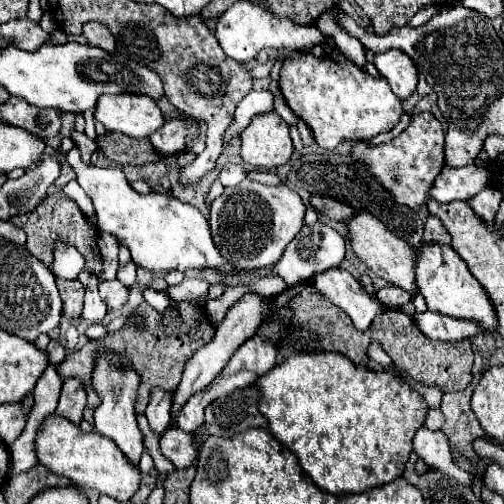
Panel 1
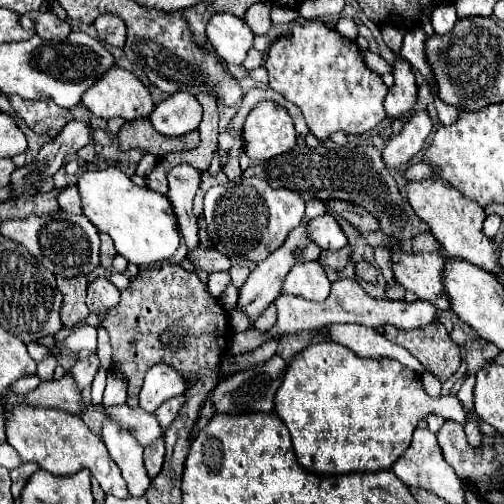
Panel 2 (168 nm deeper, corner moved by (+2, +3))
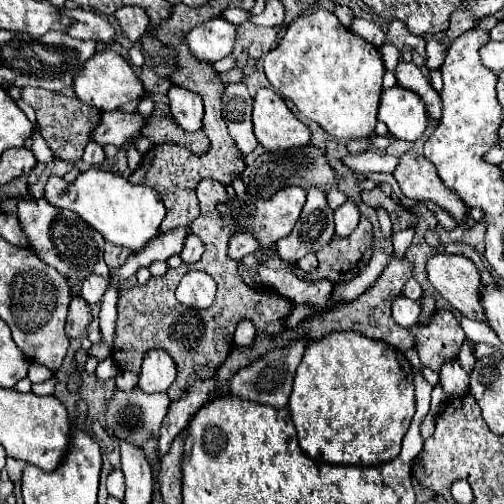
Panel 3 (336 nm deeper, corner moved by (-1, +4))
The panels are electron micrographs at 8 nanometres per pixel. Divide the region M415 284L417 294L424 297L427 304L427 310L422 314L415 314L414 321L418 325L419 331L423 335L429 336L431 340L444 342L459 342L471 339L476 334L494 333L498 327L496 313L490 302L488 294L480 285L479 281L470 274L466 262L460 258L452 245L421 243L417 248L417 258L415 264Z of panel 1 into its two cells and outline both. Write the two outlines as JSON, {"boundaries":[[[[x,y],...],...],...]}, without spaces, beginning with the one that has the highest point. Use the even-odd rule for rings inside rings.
{"boundaries":[[[[421,243],[417,248],[415,284],[417,294],[424,297],[430,312],[457,319],[475,320],[475,323],[482,325],[485,333],[496,331],[496,313],[488,294],[470,274],[466,262],[453,250],[452,245]]],[[[426,310],[422,314],[415,314],[414,321],[423,335],[431,340],[444,342],[459,342],[471,339],[476,334],[485,333],[482,325],[475,320],[457,319],[437,312]]]]}

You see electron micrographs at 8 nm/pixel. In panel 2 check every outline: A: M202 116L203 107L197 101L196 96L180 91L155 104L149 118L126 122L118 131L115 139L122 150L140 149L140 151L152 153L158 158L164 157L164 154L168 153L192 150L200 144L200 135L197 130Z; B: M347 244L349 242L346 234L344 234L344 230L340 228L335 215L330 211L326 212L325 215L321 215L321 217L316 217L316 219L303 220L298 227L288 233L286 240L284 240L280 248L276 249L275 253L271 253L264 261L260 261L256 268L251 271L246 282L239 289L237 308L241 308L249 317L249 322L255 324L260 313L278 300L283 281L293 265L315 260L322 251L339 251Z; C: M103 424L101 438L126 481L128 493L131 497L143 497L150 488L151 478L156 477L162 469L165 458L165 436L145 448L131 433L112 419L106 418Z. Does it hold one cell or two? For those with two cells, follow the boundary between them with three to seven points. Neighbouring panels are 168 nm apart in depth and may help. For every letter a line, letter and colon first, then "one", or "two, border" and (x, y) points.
A: two, border (149, 117), (152, 126), (157, 131), (168, 136), (184, 135), (191, 130), (196, 130)
B: two, border (308, 220), (308, 236), (322, 250)
C: two, border (145, 448), (142, 453), (143, 463), (146, 472), (151, 477)

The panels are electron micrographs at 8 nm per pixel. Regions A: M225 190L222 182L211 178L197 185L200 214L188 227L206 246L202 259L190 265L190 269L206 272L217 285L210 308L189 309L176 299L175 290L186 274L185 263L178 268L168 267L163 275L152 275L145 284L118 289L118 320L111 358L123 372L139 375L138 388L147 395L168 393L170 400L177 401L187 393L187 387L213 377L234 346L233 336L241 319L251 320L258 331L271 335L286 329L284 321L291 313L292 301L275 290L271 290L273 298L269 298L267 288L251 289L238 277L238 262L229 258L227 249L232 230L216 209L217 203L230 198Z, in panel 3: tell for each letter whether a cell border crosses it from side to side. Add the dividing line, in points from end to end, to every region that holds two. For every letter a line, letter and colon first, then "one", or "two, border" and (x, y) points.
A: two, border (139, 374), (142, 357), (154, 347), (163, 349), (174, 361), (176, 370), (168, 392)

